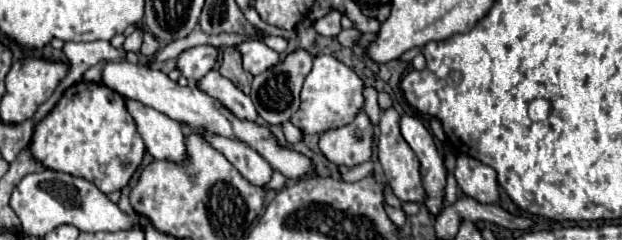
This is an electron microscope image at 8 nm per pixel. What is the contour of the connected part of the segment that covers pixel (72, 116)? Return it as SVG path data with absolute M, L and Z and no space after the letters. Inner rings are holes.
M83 80L69 86L59 98L59 102L55 104L55 108L35 124L29 150L31 150L31 156L39 160L45 168L81 176L93 182L101 192L109 194L115 190L123 190L131 182L135 170L143 162L147 148L141 136L137 136L137 126L133 124L133 118L129 116L129 110L125 108L125 98L103 84Z

